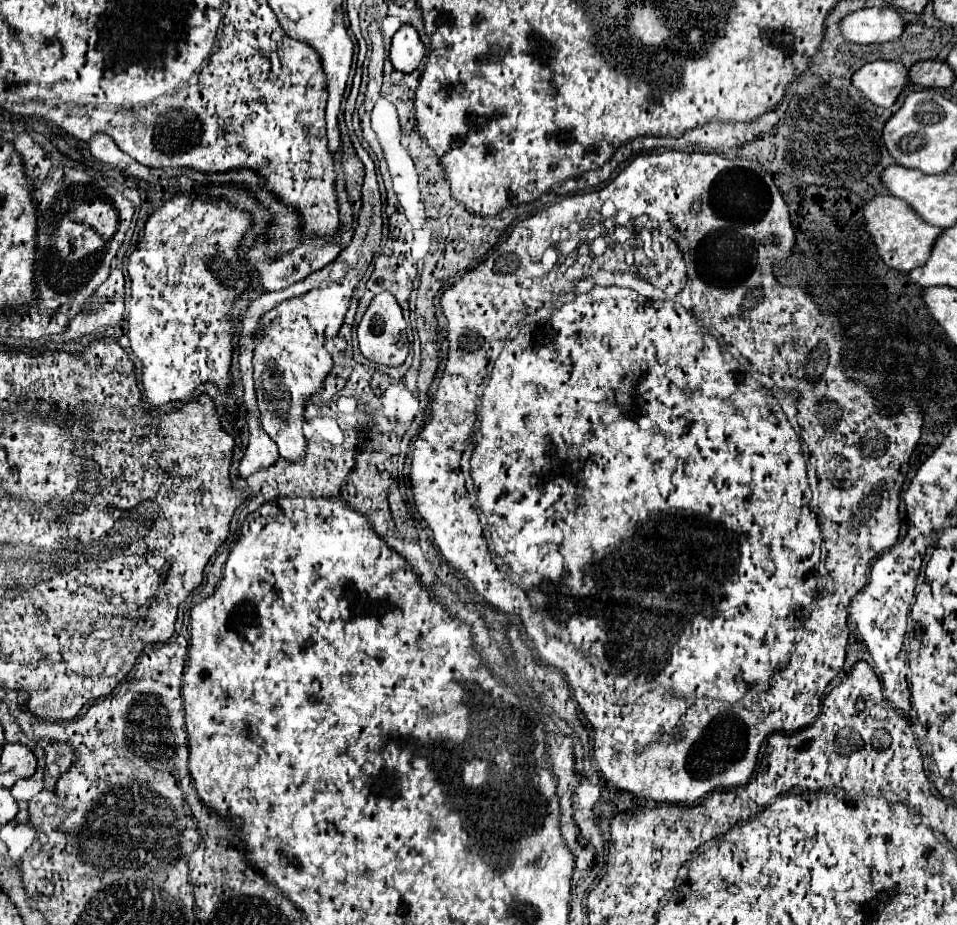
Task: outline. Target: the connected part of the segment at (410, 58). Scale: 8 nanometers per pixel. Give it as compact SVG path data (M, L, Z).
M401 26L397 30L397 34L393 36L391 54L389 54L393 68L403 74L409 74L409 72L417 70L417 66L421 64L425 54L427 54L427 50L425 50L425 44L421 42L417 30L413 26Z

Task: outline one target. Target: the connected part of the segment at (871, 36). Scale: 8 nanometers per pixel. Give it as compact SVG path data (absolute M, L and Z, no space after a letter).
M863 8L839 20L839 30L853 44L875 44L897 40L903 32L903 20L893 8Z

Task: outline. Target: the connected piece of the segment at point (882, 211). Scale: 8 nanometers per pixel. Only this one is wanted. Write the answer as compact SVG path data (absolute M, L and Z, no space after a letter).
M873 196L865 202L863 206L863 220L865 220L865 230L871 238L871 242L877 248L879 258L895 270L901 272L911 272L915 266L921 266L929 258L929 250L939 236L941 228L929 226L909 206L893 196Z

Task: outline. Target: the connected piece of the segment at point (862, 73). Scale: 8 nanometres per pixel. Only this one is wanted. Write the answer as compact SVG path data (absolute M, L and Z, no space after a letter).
M867 62L853 74L851 82L863 98L889 108L907 86L907 68L901 62Z

